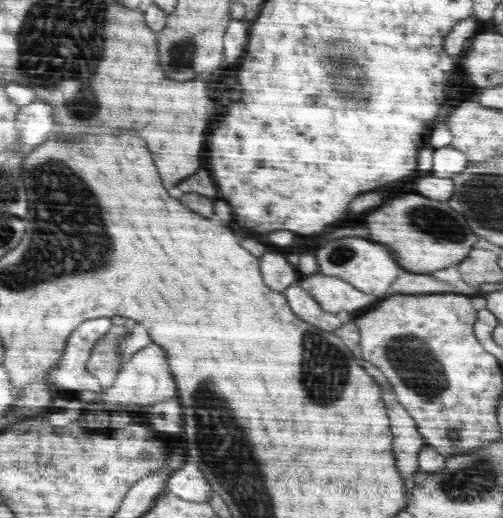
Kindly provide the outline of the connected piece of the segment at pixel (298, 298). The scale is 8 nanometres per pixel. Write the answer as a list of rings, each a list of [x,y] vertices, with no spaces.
[[[301,278],[293,280],[283,293],[288,299],[288,304],[292,307],[292,312],[300,320],[307,321],[308,324],[317,328],[333,333],[333,330],[351,322],[349,318],[344,316],[339,318],[335,314],[324,312],[325,310],[321,308],[319,302],[301,286]]]

